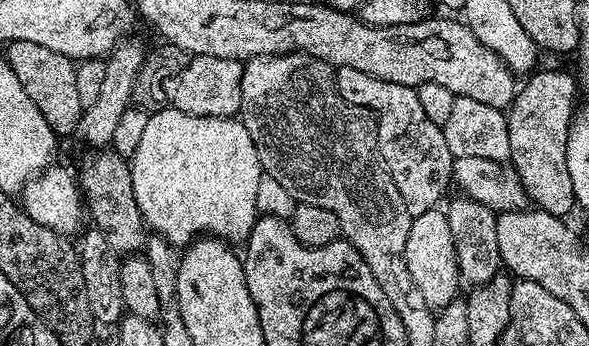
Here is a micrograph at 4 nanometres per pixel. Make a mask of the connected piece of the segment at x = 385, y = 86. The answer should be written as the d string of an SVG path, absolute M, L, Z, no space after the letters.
M343 66L337 67L334 83L338 85L340 96L344 96L344 100L348 100L348 104L363 106L376 119L378 157L392 176L392 180L396 184L396 192L400 192L400 200L404 200L404 208L408 208L411 219L437 207L442 193L448 188L451 189L455 157L452 152L448 152L448 143L444 140L442 127L432 124L432 120L428 120L428 115L424 113L417 89L404 84L392 84L388 80L368 76L368 72L359 72L357 68L344 68Z

